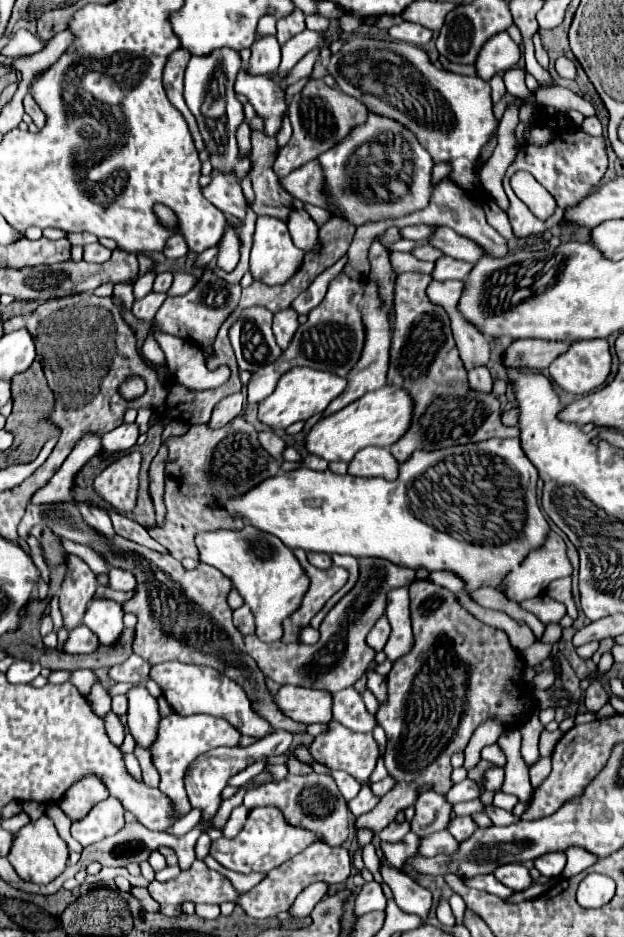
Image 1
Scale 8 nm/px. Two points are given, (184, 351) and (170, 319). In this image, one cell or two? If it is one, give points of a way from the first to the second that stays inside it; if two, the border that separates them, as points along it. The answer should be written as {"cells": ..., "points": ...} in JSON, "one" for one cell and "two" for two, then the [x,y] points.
{"cells":"two","points":[[154,331],[162,330],[167,334],[192,341],[201,347],[204,352]]}

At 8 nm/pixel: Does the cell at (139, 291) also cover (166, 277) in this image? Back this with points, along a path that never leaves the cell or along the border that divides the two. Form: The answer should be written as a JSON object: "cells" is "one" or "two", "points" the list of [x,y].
{"cells":"two","points":[[153,291],[155,279],[158,277],[159,274]]}

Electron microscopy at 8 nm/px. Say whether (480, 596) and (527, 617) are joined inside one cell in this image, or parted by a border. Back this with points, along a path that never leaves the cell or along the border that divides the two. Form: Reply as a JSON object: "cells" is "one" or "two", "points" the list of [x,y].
{"cells":"one","points":[[504,605]]}

